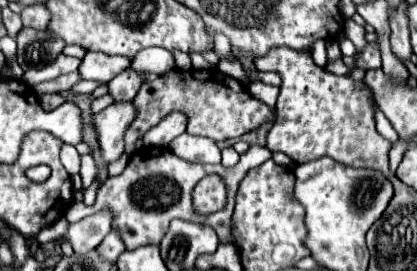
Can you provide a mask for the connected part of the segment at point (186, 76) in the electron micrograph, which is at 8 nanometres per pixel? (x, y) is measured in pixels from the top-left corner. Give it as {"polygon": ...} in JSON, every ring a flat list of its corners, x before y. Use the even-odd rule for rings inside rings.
{"polygon":[[218,70,168,72,152,82,144,82,134,98,134,104,138,114,136,114,136,120,130,124,130,128,126,130,126,138,124,138,126,154,132,154,136,150,134,142,170,112,184,112,188,116,188,134,206,136,216,142,240,138,246,132,258,130,262,124,274,120,274,114,276,114,274,108,252,98,240,80,230,78]]}

